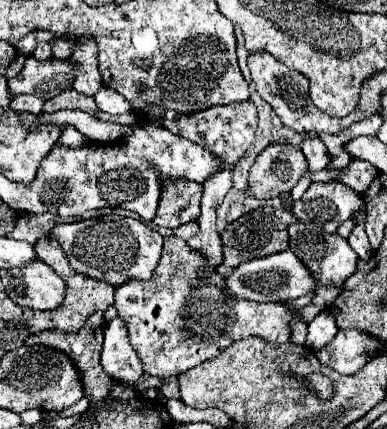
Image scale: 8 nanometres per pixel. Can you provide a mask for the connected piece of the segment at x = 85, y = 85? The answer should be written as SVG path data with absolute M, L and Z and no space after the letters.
M79 38L77 50L71 54L77 64L77 78L73 82L75 90L85 96L95 96L101 88L101 74L97 68L97 42L93 38Z

